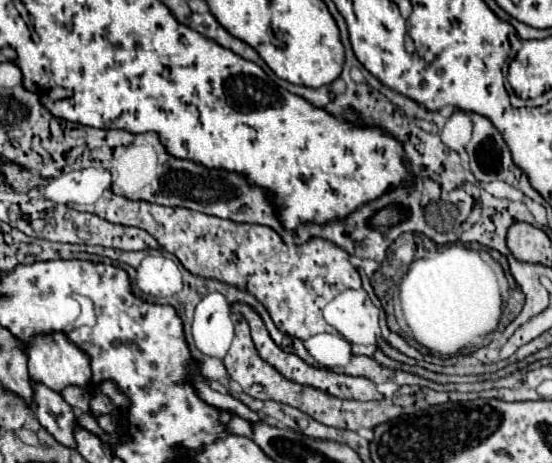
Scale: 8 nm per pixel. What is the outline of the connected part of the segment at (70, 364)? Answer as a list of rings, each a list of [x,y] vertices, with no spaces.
[[[56,331],[56,335],[36,335],[36,339],[32,339],[32,347],[28,347],[28,371],[34,381],[54,391],[62,391],[68,385],[96,389],[92,383],[92,369],[88,367],[88,355],[74,343],[68,343],[68,335],[62,331]]]

